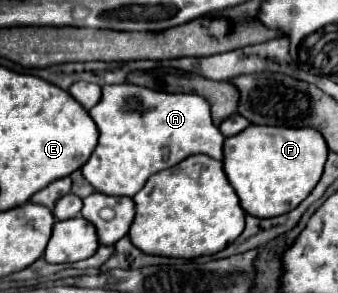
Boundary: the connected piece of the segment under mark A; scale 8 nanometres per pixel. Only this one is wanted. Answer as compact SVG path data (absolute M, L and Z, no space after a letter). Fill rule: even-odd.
M133 84L103 86L101 102L93 106L93 110L89 110L89 116L99 128L99 144L81 168L81 172L97 192L105 192L109 196L135 196L151 174L167 170L191 154L207 154L215 160L223 160L225 136L219 132L217 126L213 126L207 100L197 94L167 94ZM129 102L135 102L137 106L133 114L125 114L125 110L121 110L121 106Z

